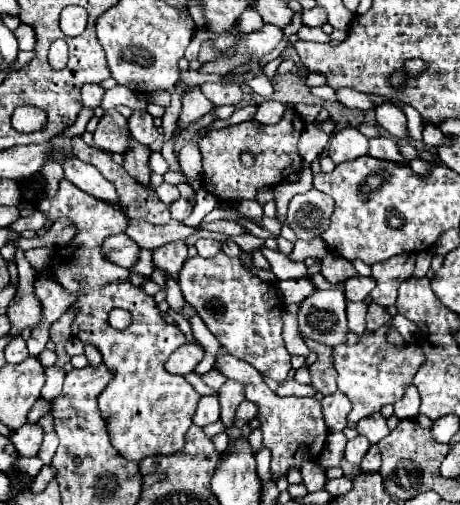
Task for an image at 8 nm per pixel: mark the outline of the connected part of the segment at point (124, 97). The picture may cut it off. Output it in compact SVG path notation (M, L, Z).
M114 86L110 90L106 90L104 94L104 100L102 100L102 110L110 110L110 108L116 108L118 104L124 104L132 110L144 110L146 108L146 100L136 96L134 92L130 92L126 86Z

